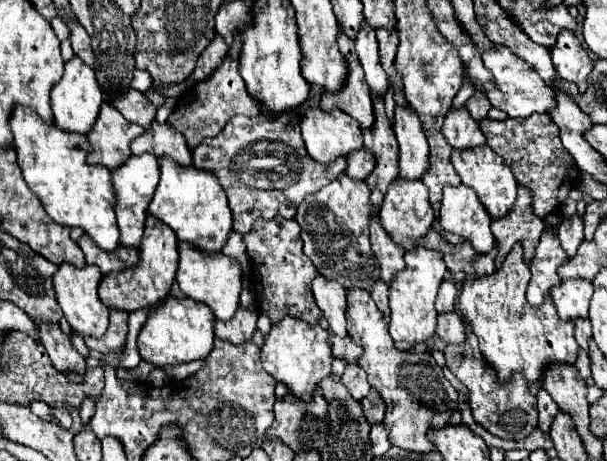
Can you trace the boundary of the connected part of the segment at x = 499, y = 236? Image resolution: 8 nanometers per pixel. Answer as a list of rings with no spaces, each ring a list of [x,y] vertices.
[[[518,187],[518,199],[514,203],[514,209],[506,217],[492,221],[492,235],[494,235],[496,247],[498,247],[496,269],[502,267],[502,261],[510,253],[514,243],[522,245],[524,263],[530,265],[530,261],[534,257],[534,249],[536,249],[544,229],[546,229],[544,221],[532,213],[530,191]]]

